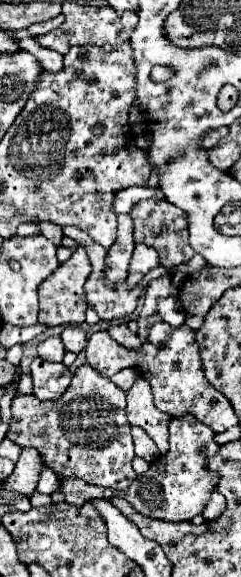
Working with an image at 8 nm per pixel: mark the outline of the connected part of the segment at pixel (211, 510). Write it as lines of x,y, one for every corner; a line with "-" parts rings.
213,492
213,496
207,500
205,510
201,512
201,516
209,522
209,520
215,520
223,510
225,510
225,498
219,492

